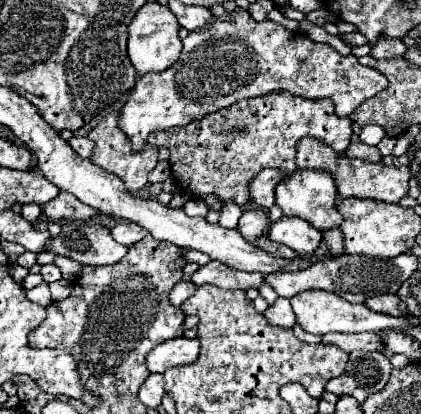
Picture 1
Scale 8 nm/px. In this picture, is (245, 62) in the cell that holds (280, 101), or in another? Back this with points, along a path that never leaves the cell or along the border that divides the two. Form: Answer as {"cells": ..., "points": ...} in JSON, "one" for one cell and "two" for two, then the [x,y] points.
{"cells":"two","points":[[230,105],[242,99],[259,97],[260,95],[276,91],[287,91],[293,96],[297,95],[309,100],[320,99]]}

